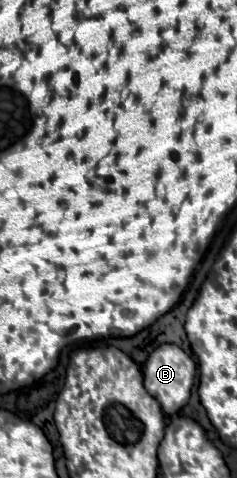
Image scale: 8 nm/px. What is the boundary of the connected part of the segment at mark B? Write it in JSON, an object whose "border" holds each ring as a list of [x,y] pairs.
{"border":[[[164,343],[164,345],[156,347],[156,349],[148,355],[142,373],[144,373],[144,387],[146,387],[146,391],[148,391],[152,397],[156,397],[156,401],[160,401],[160,407],[164,409],[164,413],[172,415],[172,413],[180,411],[180,409],[188,403],[188,399],[190,399],[190,389],[192,389],[192,385],[194,385],[196,363],[194,363],[194,359],[192,359],[188,353],[184,353],[178,345]]]}

